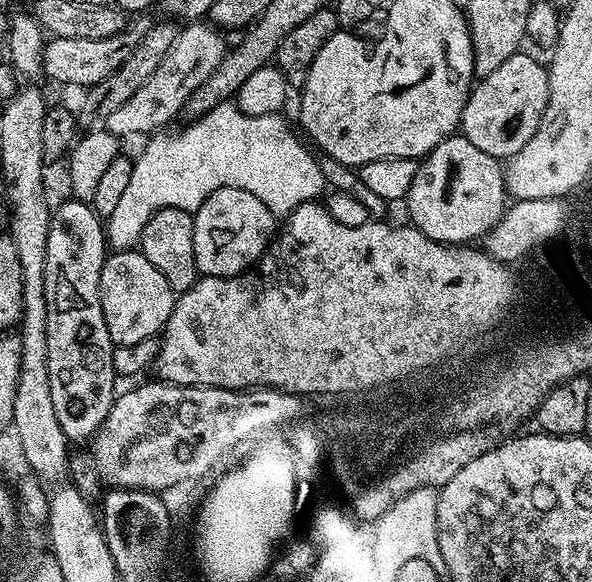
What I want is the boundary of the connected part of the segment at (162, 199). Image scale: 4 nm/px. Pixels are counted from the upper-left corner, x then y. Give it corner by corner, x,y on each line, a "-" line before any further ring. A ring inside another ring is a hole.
224,103
187,124
191,125
176,133
160,131
154,134
148,140
151,142
140,151
139,158
134,158
133,175
129,175
127,188
121,194
113,215
105,218
107,244
112,250
136,248
145,223
157,211
165,207
177,207
194,214
203,200
221,187
237,187
241,191
249,191
249,195
257,195
257,199
261,199
261,203
265,203
265,207
269,207
269,211
277,219
285,219
293,210
301,207
301,203
319,201
328,188
319,166
319,157
314,152
311,154
299,142
300,134
295,134
279,113
245,115
235,104

